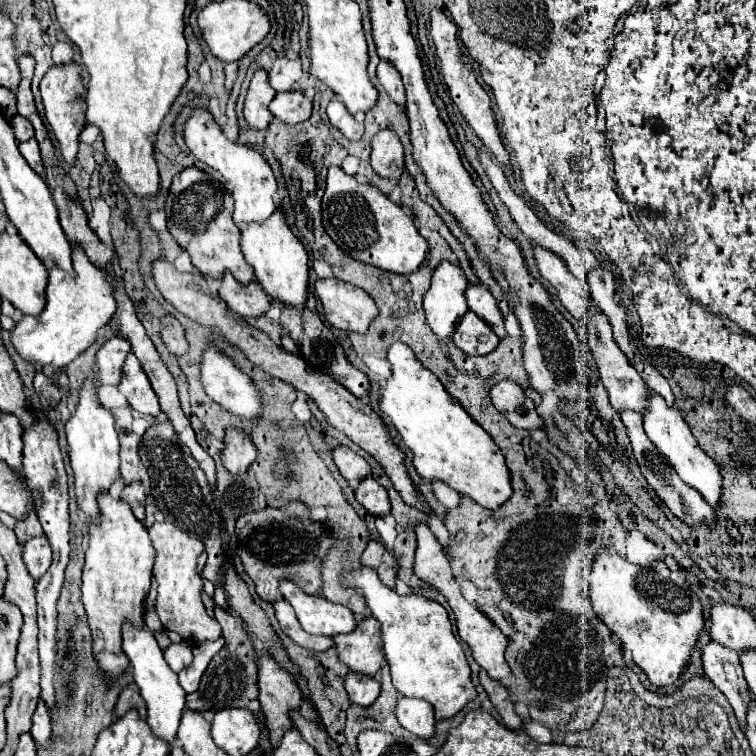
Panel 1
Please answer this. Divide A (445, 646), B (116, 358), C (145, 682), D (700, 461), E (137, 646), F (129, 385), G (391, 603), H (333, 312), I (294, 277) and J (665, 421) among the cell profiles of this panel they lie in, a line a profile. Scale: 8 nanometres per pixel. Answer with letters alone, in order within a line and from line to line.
A G
B
C E
D J
F
H
I

